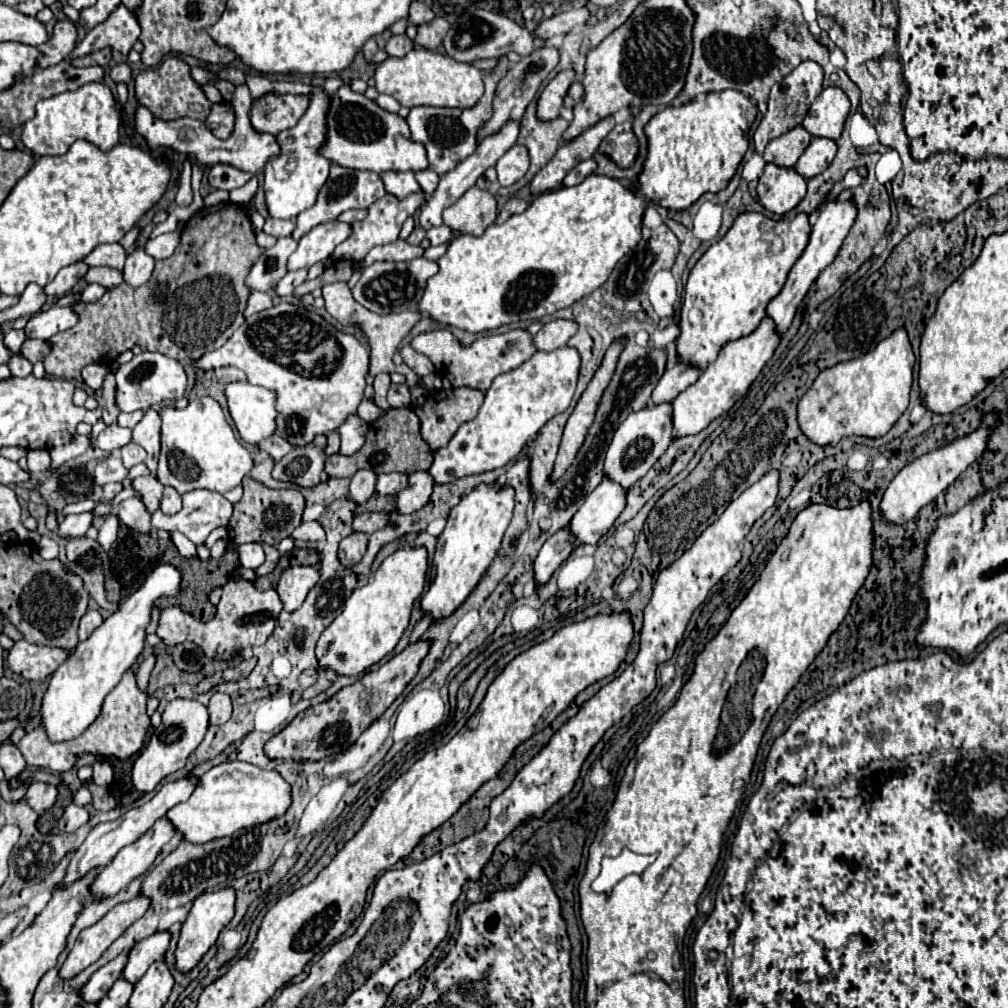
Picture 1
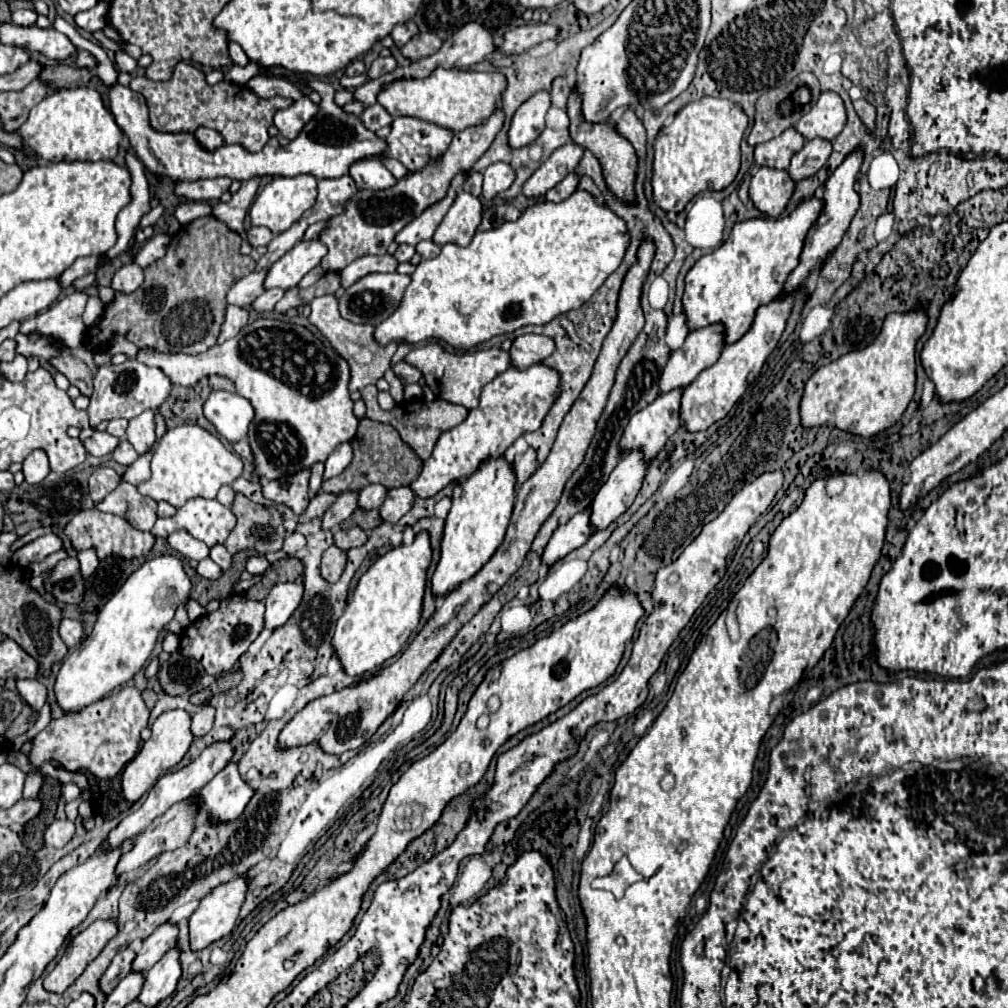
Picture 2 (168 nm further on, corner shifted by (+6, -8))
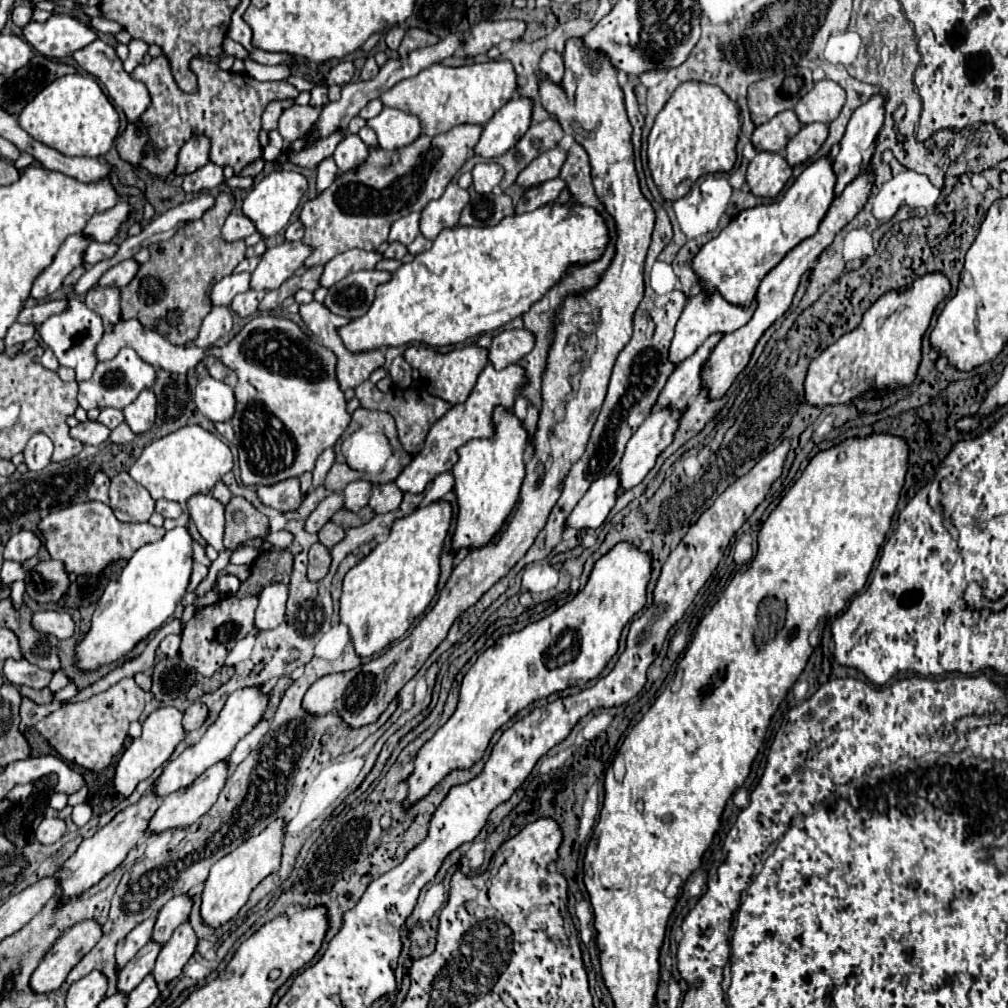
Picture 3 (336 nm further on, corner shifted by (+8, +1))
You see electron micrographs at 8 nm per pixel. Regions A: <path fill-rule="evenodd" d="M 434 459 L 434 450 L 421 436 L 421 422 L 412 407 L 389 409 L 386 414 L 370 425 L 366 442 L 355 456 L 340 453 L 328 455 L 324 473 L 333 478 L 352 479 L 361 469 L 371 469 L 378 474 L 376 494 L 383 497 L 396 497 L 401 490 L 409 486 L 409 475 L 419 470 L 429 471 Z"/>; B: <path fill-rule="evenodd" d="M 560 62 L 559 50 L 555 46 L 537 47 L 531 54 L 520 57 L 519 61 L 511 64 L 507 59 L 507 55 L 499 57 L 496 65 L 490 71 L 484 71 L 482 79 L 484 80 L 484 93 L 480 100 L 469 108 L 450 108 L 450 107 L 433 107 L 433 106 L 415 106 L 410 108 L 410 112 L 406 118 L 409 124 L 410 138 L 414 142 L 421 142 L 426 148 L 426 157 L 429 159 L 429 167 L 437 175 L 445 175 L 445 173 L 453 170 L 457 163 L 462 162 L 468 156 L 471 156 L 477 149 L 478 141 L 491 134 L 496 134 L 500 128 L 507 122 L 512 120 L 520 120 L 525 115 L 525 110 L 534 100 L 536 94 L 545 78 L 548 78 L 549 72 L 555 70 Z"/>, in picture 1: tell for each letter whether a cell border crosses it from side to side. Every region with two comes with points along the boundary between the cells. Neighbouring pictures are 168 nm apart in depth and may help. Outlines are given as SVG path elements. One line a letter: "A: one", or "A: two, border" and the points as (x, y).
A: two, border (409, 474), (391, 471), (378, 475)
B: two, border (509, 65), (506, 73), (496, 84), (492, 113), (477, 131), (478, 140)

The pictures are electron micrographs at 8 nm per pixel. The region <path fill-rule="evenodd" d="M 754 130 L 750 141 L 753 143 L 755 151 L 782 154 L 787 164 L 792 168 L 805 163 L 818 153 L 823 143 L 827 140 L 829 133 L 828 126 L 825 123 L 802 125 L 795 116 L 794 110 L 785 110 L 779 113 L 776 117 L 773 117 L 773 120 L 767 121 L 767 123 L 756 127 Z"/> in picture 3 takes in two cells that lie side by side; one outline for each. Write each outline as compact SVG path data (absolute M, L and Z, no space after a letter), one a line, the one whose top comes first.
M785 110L767 121L764 125L756 127L750 141L755 151L784 154L789 141L799 133L802 123L795 116L794 110Z
M825 123L802 125L799 133L789 141L784 149L784 159L790 167L796 167L818 153L827 140L829 130Z

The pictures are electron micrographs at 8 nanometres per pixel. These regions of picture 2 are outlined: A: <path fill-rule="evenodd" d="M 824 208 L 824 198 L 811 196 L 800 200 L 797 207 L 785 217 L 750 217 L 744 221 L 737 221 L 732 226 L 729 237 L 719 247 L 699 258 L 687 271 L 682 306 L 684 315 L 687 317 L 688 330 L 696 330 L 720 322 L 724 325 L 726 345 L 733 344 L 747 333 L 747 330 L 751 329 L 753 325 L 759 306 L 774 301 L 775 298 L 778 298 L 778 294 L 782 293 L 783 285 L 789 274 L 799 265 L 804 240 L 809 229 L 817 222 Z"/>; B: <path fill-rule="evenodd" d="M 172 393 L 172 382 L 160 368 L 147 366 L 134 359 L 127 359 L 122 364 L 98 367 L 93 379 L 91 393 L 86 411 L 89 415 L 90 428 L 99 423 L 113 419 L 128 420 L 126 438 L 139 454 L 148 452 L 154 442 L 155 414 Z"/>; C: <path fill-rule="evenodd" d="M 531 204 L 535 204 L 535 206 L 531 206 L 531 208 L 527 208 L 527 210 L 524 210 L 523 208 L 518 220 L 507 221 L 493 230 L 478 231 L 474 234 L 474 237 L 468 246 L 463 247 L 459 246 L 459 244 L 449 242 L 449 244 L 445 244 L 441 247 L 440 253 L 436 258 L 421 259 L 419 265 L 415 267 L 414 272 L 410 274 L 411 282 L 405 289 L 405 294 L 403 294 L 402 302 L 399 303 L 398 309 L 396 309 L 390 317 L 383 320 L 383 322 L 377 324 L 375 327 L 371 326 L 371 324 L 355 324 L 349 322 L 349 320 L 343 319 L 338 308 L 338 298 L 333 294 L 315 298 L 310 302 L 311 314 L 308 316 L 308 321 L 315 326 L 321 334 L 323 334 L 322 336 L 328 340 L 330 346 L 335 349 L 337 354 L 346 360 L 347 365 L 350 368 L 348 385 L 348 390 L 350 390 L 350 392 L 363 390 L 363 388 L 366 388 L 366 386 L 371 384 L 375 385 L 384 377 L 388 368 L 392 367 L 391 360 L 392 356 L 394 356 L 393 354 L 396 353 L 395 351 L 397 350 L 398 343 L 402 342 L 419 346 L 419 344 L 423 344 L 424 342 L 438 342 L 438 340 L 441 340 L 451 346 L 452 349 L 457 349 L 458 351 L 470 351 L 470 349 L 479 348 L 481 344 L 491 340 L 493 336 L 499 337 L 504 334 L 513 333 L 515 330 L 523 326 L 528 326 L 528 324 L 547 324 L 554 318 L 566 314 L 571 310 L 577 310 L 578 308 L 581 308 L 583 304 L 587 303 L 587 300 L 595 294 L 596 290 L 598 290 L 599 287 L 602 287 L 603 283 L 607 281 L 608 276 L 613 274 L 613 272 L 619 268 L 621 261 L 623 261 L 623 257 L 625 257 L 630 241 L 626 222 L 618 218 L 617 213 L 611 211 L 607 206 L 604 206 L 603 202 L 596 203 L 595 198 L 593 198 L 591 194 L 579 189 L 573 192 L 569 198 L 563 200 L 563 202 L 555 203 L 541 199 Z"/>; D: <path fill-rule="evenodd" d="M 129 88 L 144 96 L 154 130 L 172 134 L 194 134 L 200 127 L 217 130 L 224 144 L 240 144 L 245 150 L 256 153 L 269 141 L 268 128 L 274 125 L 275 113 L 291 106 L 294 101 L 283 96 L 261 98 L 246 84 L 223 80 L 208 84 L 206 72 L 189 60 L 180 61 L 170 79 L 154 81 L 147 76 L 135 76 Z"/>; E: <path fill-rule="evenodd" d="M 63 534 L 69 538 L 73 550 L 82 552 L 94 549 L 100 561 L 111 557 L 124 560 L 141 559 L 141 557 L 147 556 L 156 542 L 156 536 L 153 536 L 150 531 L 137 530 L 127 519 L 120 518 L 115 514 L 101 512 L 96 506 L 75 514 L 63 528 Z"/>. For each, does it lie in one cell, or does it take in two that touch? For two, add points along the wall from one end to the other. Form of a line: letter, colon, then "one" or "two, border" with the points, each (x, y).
A: one
B: two, border (155, 411), (145, 409), (128, 420)
C: two, border (374, 327), (372, 336), (380, 345), (385, 345), (391, 341), (398, 342)
D: one
E: one

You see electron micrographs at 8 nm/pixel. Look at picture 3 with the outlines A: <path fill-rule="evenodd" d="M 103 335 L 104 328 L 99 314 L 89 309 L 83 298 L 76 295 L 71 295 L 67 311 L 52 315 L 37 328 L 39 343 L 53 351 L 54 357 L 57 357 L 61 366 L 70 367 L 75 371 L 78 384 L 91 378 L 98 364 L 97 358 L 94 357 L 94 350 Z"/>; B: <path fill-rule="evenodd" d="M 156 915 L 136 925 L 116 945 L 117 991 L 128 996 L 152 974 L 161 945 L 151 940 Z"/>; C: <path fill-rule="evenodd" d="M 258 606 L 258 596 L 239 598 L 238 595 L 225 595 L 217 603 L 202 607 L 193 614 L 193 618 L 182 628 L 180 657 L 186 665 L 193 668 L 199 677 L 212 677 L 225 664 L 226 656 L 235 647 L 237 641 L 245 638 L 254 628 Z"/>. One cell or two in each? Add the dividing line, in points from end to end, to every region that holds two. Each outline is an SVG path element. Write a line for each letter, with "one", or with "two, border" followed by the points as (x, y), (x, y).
A: one
B: two, border (150, 940), (134, 955), (118, 970)
C: one

